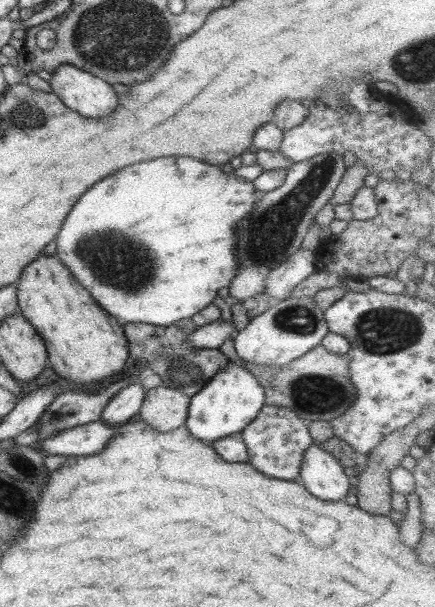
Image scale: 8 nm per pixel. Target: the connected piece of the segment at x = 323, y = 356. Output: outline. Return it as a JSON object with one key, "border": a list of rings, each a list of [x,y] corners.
{"border":[[[321,345],[282,367],[258,364],[245,366],[265,390],[265,404],[292,409],[302,420],[327,420],[342,416],[357,398],[354,383],[349,380],[349,360],[346,355],[328,352]]]}

